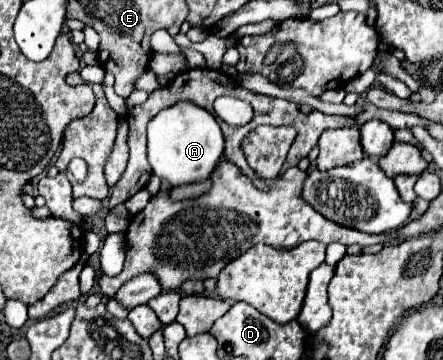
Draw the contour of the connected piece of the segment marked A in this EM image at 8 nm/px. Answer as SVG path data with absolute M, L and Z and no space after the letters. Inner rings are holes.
M177 101L171 107L157 113L147 127L149 137L149 163L159 179L167 179L179 187L185 183L205 181L215 169L219 157L225 151L223 133L215 117L193 101Z

